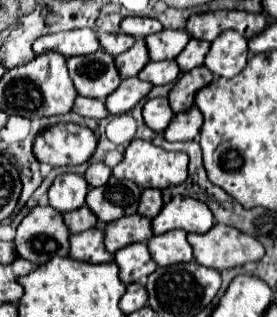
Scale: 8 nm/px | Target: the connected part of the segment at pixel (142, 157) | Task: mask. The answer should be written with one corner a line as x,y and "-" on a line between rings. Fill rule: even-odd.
133,140
123,160
113,168
115,178
127,178
141,188
167,188
187,180
189,158
183,152
167,152
151,142

